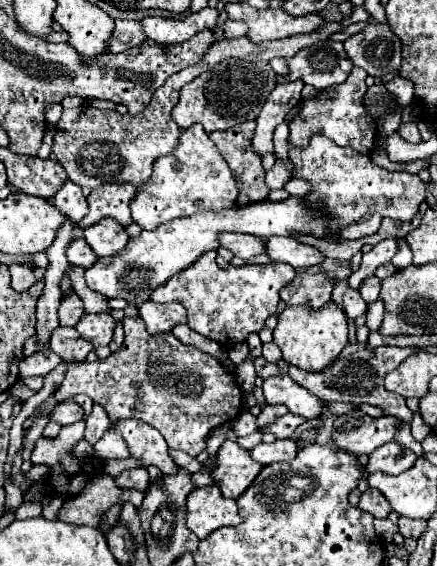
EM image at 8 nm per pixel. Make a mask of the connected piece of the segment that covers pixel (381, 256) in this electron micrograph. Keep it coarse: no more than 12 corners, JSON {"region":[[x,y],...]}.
{"region":[[382,239],[372,251],[364,245],[362,265],[348,277],[358,289],[376,267],[388,263],[398,251],[396,239]]}

